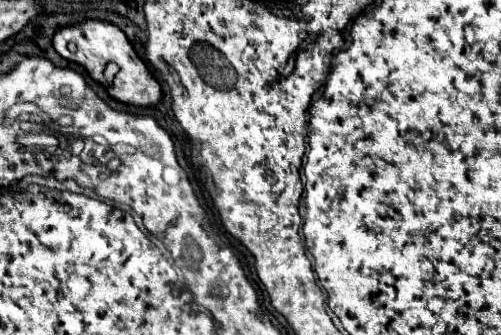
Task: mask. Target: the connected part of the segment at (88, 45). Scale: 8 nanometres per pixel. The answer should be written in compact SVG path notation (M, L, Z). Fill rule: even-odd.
M88 20L88 22L80 22L76 26L64 26L64 30L58 30L54 34L54 48L56 52L70 60L70 62L78 62L82 64L88 74L106 86L108 94L124 104L134 104L134 106L156 106L162 98L162 90L160 84L152 78L150 70L146 68L146 64L138 58L138 54L134 52L134 48L130 46L126 34L114 26L112 22L102 22L102 20ZM108 62L116 62L118 64L118 74L114 76L114 80L108 84L102 76L104 66Z

